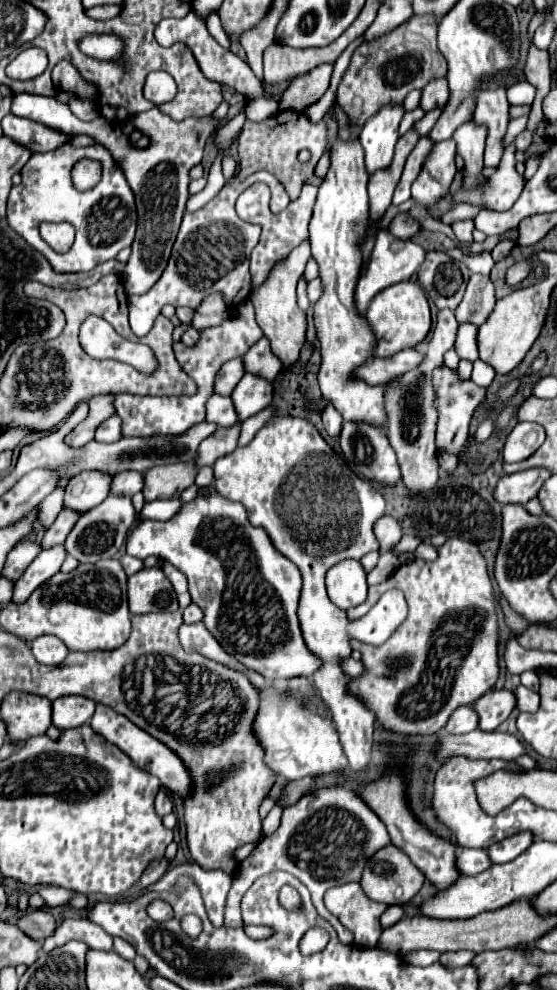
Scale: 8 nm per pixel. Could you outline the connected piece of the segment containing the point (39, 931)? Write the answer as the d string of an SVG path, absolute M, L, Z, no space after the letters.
M31 909L27 911L23 917L17 919L15 923L25 935L29 935L35 941L43 941L45 937L49 937L55 931L55 919L49 911L45 909Z

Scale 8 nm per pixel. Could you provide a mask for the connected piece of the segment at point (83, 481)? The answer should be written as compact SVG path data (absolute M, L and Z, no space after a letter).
M93 471L75 475L65 487L65 507L81 513L97 507L109 495L111 479L113 477L105 477L105 473L93 473Z

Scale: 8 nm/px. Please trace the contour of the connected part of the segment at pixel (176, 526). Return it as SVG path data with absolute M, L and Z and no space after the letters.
M213 485L207 489L207 493L199 493L193 501L185 503L169 521L139 521L127 539L125 553L137 559L151 555L175 565L189 581L193 603L207 615L203 619L205 627L223 645L223 649L247 669L261 673L269 681L285 681L301 675L311 677L321 661L305 647L297 621L295 597L299 597L301 591L299 569L289 559L281 557L277 549L273 549L265 529L249 523L241 503L221 497Z

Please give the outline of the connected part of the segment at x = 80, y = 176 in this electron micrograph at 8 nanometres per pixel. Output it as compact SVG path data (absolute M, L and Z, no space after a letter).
M81 159L75 163L71 177L73 177L73 187L77 191L87 191L89 187L97 185L97 181L101 179L101 163Z

